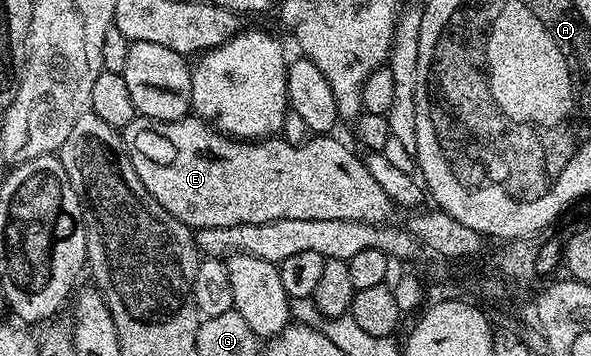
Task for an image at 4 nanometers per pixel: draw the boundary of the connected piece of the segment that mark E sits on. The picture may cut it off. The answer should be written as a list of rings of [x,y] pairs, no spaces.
[[[137,116],[130,125],[124,127],[122,137],[126,152],[130,156],[130,164],[134,164],[134,172],[138,172],[138,180],[142,180],[146,192],[150,192],[150,196],[154,196],[154,200],[158,200],[158,204],[162,204],[162,208],[166,208],[166,212],[170,212],[170,216],[174,216],[182,224],[191,226],[193,231],[206,228],[230,228],[240,224],[270,224],[274,220],[358,220],[379,226],[387,223],[391,219],[388,217],[394,213],[394,207],[388,201],[386,192],[382,192],[382,184],[378,184],[378,180],[374,180],[374,176],[370,176],[365,159],[359,158],[354,151],[343,146],[338,139],[332,138],[336,136],[312,136],[309,142],[304,142],[301,146],[291,146],[290,143],[283,142],[283,137],[280,136],[259,140],[237,140],[229,135],[221,134],[215,126],[195,116],[169,122],[159,122],[153,118]]]

